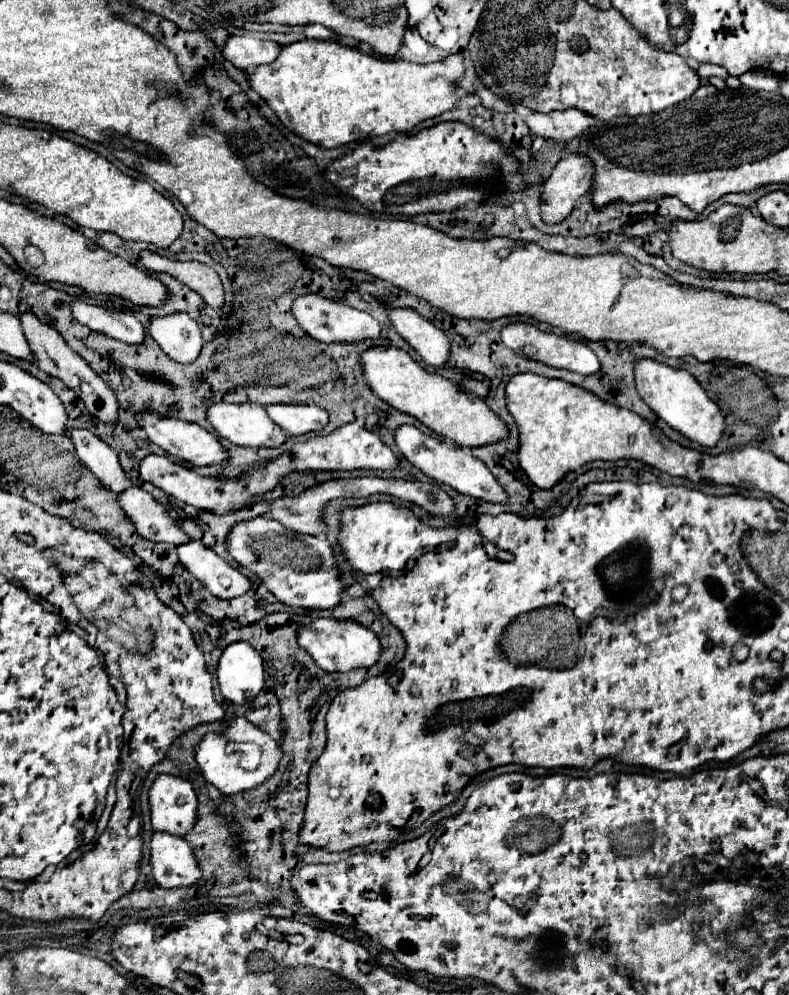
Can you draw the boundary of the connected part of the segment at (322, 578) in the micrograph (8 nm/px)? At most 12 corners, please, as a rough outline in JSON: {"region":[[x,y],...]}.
{"region":[[258,516],[228,554],[292,608],[340,602],[332,548]]}

